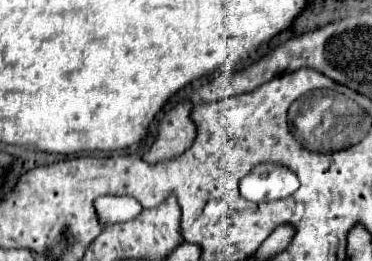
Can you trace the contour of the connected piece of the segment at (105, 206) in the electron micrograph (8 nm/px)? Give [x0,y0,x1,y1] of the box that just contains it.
[95,196,143,226]

